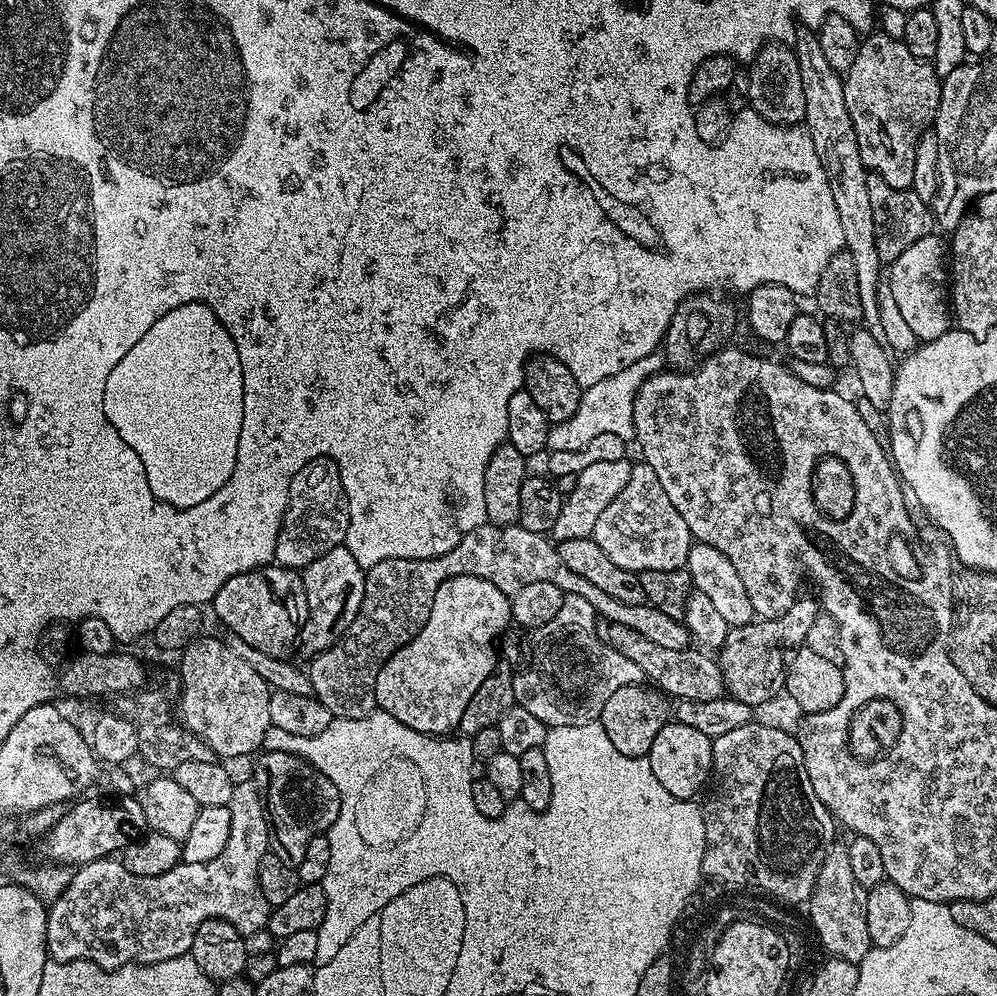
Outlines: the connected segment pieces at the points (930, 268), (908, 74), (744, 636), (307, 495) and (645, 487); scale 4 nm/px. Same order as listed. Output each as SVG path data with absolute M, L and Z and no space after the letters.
M929 234L906 246L887 269L886 283L894 290L898 311L904 315L910 330L914 330L917 341L933 340L950 331L954 317L950 311L950 276L946 271L946 240L943 235Z
M879 30L873 31L871 34L865 35L860 41L860 49L854 58L854 66L850 66L846 75L843 77L844 97L846 98L846 110L850 114L850 122L854 122L854 134L858 138L858 154L862 156L862 162L869 173L875 174L882 178L882 182L886 182L889 186L895 188L911 189L914 182L914 150L916 143L920 137L920 133L925 131L935 121L936 111L940 105L940 86L942 77L937 74L935 67L929 61L922 58L914 58L914 54L910 54L910 50L906 50L903 39L887 36Z
M801 595L790 606L790 610L778 618L729 627L726 642L722 642L718 649L718 663L727 695L743 704L759 706L766 703L776 691L781 691L786 654L804 644L806 633L810 631L810 626L814 626L814 618L822 615L821 605L813 597L812 600Z
M317 458L302 466L290 482L288 505L276 539L275 563L281 568L303 570L322 554L341 547L348 539L348 498L335 464Z
M643 462L633 463L630 480L622 486L618 498L602 510L590 539L602 546L614 566L622 566L622 570L637 574L646 570L678 570L685 567L688 551L694 543L682 514L674 510L666 490L662 490L658 474L654 474L654 470Z

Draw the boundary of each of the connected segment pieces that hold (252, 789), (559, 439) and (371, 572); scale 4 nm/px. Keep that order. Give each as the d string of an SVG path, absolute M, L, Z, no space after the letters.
M233 783L228 803L230 834L225 849L208 862L187 864L179 862L164 874L140 877L130 874L116 858L105 858L81 864L72 872L72 881L59 898L51 901L46 922L48 955L53 961L65 964L71 960L89 960L99 968L121 968L127 964L157 964L170 958L189 955L192 935L207 920L223 920L238 930L241 937L263 929L268 923L270 905L260 889L258 866L270 851L268 817L264 815L264 801L255 783Z
M657 350L650 353L646 358L634 362L634 366L626 366L626 370L618 370L618 374L614 374L610 378L602 378L602 382L594 382L594 386L583 389L580 393L578 410L574 410L574 414L570 418L566 418L566 422L552 424L549 427L548 448L552 452L582 450L582 446L586 446L586 442L592 441L597 434L618 434L626 442L631 441L636 435L634 430L634 398L638 394L642 382L646 382L646 378L650 378L654 373L661 371L665 364L663 351Z
M486 522L470 530L470 534L466 534L462 542L458 542L458 546L454 546L454 550L450 550L445 556L435 556L425 560L377 559L376 565L365 571L364 597L354 622L350 622L350 626L333 648L328 648L325 652L311 657L309 664L312 665L307 665L306 668L312 683L312 695L322 702L322 706L326 706L326 710L330 710L332 717L337 720L357 720L366 718L374 711L376 708L374 686L378 682L378 670L382 670L384 663L399 648L406 646L406 642L410 642L418 634L418 630L422 630L422 626L426 626L426 618L430 618L430 606L434 606L434 594L438 594L438 586L442 586L442 582L455 576L481 576L494 582L498 590L509 594L516 593L530 582L552 582L567 595L586 598L586 602L594 606L599 619L618 622L630 630L638 630L638 634L645 635L646 638L650 638L650 642L655 642L658 646L667 646L669 650L682 650L690 644L688 627L685 626L683 620L670 618L670 614L662 614L662 610L652 607L647 602L638 606L618 602L618 598L610 598L610 594L605 594L600 587L594 586L586 578L578 578L578 574L574 574L574 570L569 570L563 564L562 558L558 558L556 544L547 535L521 528L519 523L501 526Z

